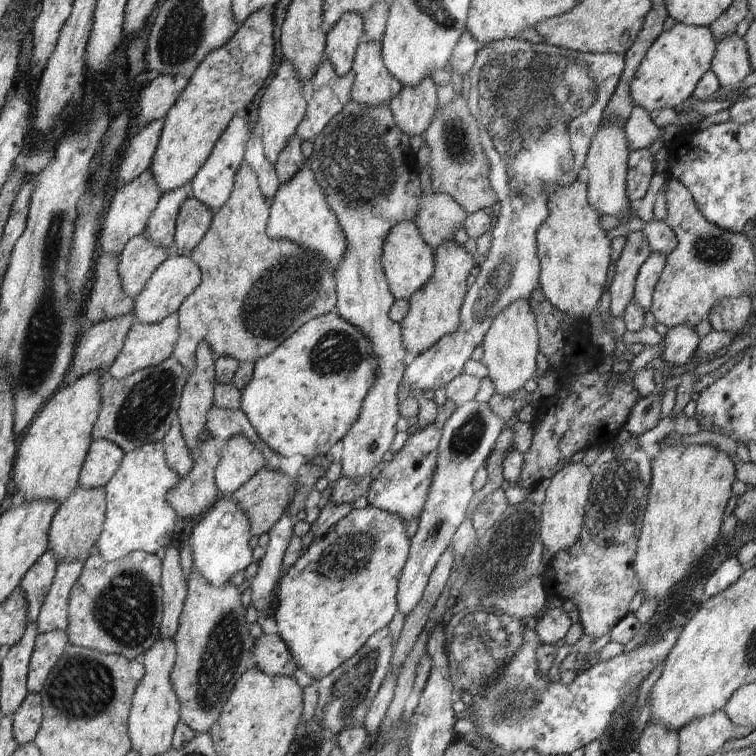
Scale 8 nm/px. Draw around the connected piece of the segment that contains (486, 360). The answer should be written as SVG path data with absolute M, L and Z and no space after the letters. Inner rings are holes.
M516 300L498 316L496 316L489 332L482 344L484 357L481 364L486 366L488 377L494 384L494 393L502 396L516 394L518 390L525 393L525 382L536 381L543 374L538 373L536 357L539 353L539 335L537 332L535 316L531 312L527 300Z

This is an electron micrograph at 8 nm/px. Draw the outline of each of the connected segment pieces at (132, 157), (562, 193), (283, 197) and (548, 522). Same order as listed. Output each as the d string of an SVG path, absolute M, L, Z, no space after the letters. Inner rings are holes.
M160 118L160 120L146 124L134 138L128 140L130 144L116 170L120 182L124 184L131 182L134 178L138 178L144 170L150 169L165 124L164 119Z
M574 180L570 186L558 188L548 199L548 218L536 232L538 260L540 260L539 286L544 297L560 312L587 322L600 306L601 296L608 284L608 268L612 262L611 241L600 228L600 214L588 203L587 186Z
M308 159L284 186L279 186L270 204L266 236L270 240L290 240L300 248L315 252L322 260L328 262L332 272L336 272L336 266L340 264L346 252L346 236L334 212L326 204L324 192L314 180L314 172L310 170Z
M571 462L551 480L546 490L546 500L541 505L540 542L553 557L562 550L570 550L582 533L582 522L586 514L585 507L590 495L593 475L582 462L577 464Z

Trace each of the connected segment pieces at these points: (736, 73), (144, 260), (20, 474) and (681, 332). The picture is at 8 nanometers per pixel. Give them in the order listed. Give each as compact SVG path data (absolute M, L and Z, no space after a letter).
M730 34L717 42L711 70L716 74L720 87L738 95L740 83L753 72L745 40L737 34Z
M144 232L130 238L118 262L122 290L133 300L136 299L146 287L150 276L154 275L154 270L172 253L168 248L154 246L154 242L150 242Z
M102 370L86 372L80 378L68 378L38 415L32 420L23 436L19 437L15 462L11 472L11 489L20 490L24 500L56 500L62 503L79 486L80 472L92 443L92 430L102 406L101 386L104 381Z
M676 326L662 332L664 335L662 341L666 344L662 354L663 361L672 367L689 364L697 354L699 344L695 327Z

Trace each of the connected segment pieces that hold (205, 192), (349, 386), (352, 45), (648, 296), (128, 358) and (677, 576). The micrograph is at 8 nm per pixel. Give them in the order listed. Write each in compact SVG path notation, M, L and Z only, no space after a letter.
M236 114L223 131L222 136L214 144L214 149L206 163L198 170L196 176L192 178L193 198L196 198L202 204L206 204L208 208L214 211L226 204L234 188L236 172L245 163L246 144L250 140L250 135L250 127L246 115Z
M337 313L312 318L298 328L288 340L268 356L253 364L252 380L241 392L241 410L258 432L260 440L283 457L299 454L306 460L328 454L332 446L342 441L350 426L358 420L362 402L376 378L378 360L372 354L370 340Z
M346 12L327 28L325 56L338 76L346 76L351 72L354 56L360 43L365 39L361 14Z
M653 252L642 264L635 281L635 292L633 301L644 314L650 312L654 296L654 288L664 271L665 256Z
M174 312L174 314L164 318L164 320L160 320L160 322L156 322L156 324L141 324L136 321L132 324L123 348L120 350L120 354L118 354L116 360L112 362L107 375L114 379L122 380L122 378L126 378L126 376L133 374L136 370L143 370L144 368L161 364L164 360L172 357L172 350L178 336L178 312Z
M661 441L659 446L658 456L651 460L651 488L646 500L646 515L642 522L641 534L637 541L635 572L644 598L654 600L660 606L660 600L670 596L674 588L686 580L688 572L699 564L704 552L721 542L724 512L733 496L731 489L736 476L732 458L711 444L694 446L666 444Z

